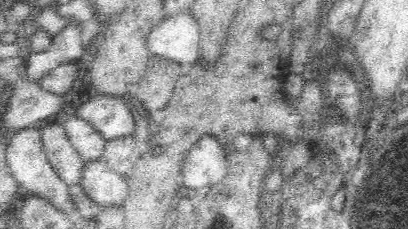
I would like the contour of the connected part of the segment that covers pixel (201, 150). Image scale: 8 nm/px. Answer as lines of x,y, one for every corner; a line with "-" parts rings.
202,136
184,160
184,184
188,188
200,188
220,182
220,178
224,178
229,171
229,150
227,146
222,148
214,136

